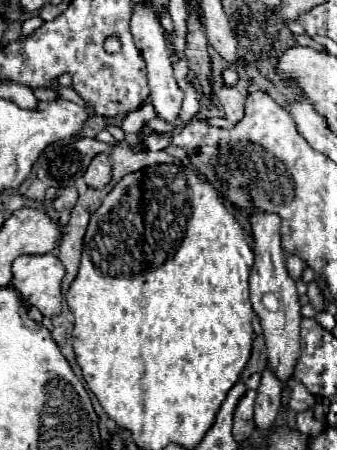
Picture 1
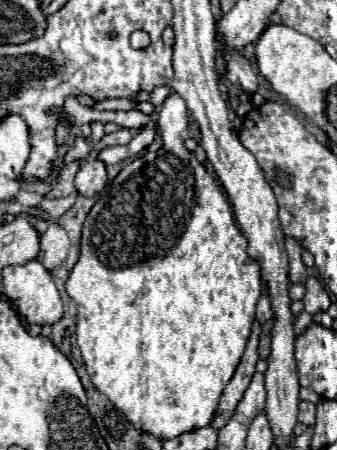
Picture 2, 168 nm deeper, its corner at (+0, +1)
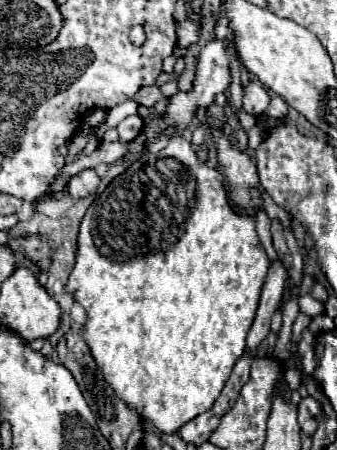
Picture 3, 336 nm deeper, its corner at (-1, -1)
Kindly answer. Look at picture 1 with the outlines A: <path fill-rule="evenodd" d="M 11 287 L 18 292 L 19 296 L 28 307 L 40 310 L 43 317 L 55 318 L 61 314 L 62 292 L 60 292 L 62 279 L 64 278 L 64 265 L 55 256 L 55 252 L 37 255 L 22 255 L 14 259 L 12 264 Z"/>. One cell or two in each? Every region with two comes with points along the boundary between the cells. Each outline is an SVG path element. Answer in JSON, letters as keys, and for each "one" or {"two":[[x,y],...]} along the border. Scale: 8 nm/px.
{"A":"one"}

